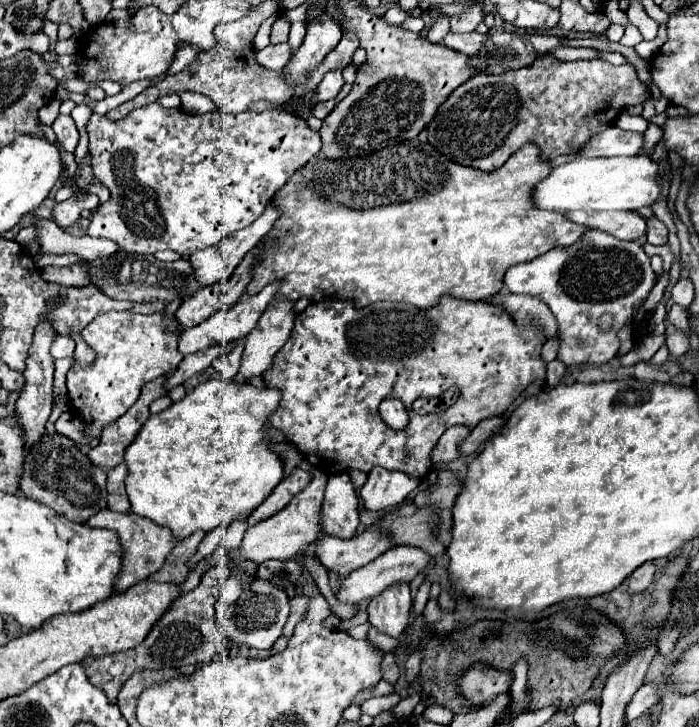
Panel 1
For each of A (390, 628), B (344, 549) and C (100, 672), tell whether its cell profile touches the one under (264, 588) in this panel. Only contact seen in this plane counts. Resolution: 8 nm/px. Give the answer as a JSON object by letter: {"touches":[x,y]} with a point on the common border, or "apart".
{"A":"apart","B":"apart","C":{"touches":[221,630]}}

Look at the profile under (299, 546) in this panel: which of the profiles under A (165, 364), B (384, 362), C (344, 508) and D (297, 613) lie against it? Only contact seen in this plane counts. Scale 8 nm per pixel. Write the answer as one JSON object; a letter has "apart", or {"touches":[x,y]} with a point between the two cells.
{"A":"apart","B":{"touches":[321,470]},"C":{"touches":[322,505]},"D":"apart"}

